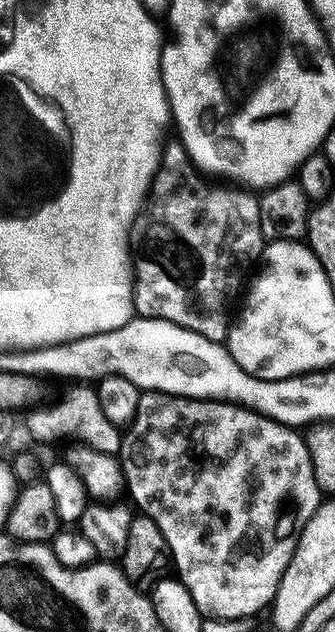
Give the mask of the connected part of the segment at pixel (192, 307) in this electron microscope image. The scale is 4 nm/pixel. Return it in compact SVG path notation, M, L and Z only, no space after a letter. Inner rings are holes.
M173 142L173 144L165 143L163 145L160 154L160 164L157 166L156 173L152 178L152 185L148 188L148 195L144 197L144 207L142 209L142 220L144 216L144 225L142 225L141 228L139 228L139 226L133 226L128 229L128 247L130 249L130 263L132 266L133 278L132 306L137 317L145 316L146 318L154 318L155 320L174 322L178 326L182 326L194 334L200 334L202 338L224 342L227 341L230 321L234 316L234 308L232 312L232 303L234 303L236 299L236 303L241 299L242 289L245 287L246 281L253 271L252 263L254 263L255 260L257 263L257 261L261 259L266 243L266 237L264 231L260 229L260 201L255 191L249 190L244 186L236 186L240 188L227 188L224 184L211 184L210 181L204 180L204 176L205 173L197 168L188 157L188 152L184 149L183 144ZM172 232L185 245L164 244L164 240L171 238Z

